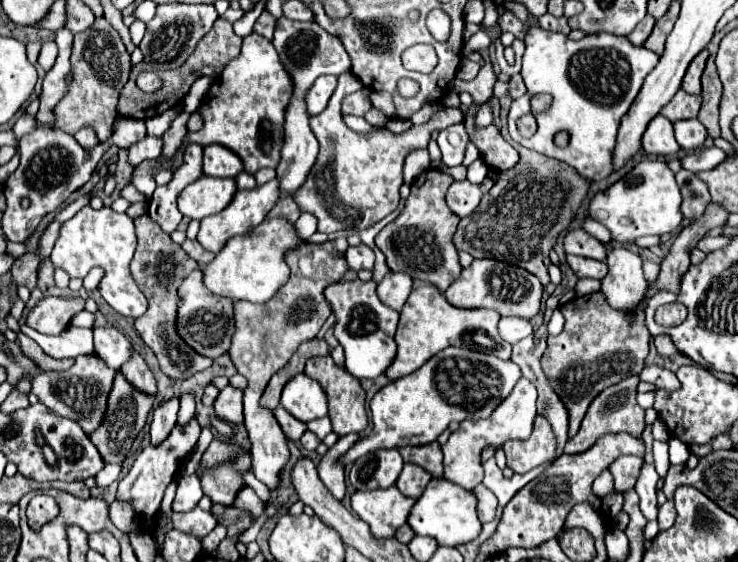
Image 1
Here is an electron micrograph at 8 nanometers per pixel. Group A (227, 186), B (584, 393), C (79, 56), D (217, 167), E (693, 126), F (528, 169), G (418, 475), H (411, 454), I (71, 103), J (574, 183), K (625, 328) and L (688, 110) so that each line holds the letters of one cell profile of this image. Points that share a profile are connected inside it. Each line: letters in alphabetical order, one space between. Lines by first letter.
A
B K
C I
D
E
F J
G
H
L

